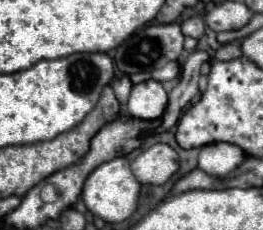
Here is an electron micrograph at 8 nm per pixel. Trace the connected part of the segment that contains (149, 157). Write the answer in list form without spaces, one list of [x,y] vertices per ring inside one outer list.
[[[153,144],[139,152],[131,170],[141,184],[165,184],[179,170],[179,156],[169,144]]]

